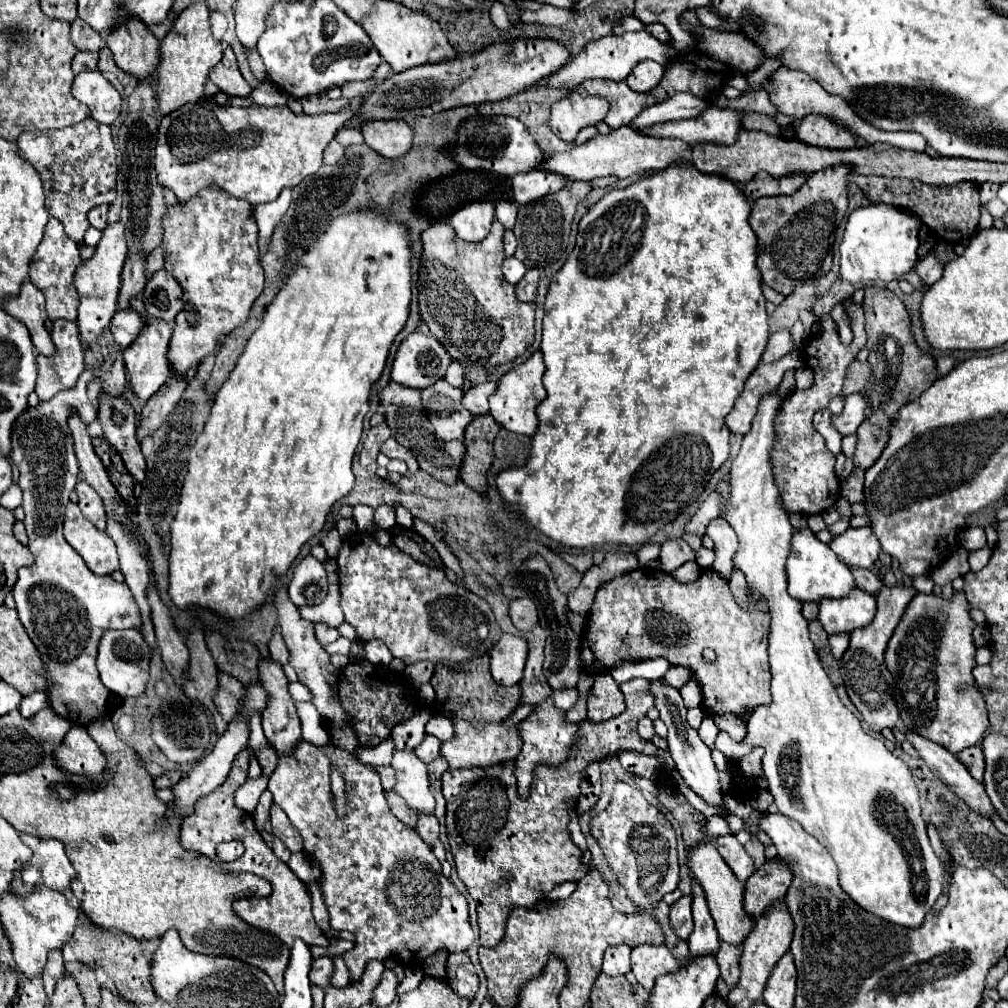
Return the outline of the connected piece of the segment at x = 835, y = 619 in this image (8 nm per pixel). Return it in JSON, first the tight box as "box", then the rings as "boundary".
{"box":[819,591,875,635],"boundary":[[[849,591],[845,599],[821,599],[819,603],[819,621],[829,635],[833,633],[851,633],[865,623],[871,623],[875,617],[875,595],[861,591]]]}

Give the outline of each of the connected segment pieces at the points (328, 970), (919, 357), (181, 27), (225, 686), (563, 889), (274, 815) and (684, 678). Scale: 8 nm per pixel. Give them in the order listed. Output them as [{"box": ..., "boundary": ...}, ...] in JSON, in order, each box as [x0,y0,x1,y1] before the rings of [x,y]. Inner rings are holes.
[{"box":[311,957,333,985],"boundary":[[[321,957],[315,961],[313,965],[313,971],[311,971],[311,983],[313,985],[319,985],[319,981],[327,983],[329,985],[329,977],[333,973],[333,963],[329,957]]]},{"box":[853,287,939,469],"boundary":[[[865,287],[863,308],[865,331],[867,331],[867,349],[871,351],[871,355],[867,359],[871,365],[871,375],[869,375],[869,383],[865,385],[865,391],[861,391],[861,395],[865,395],[867,407],[865,407],[865,421],[861,423],[861,427],[855,433],[857,435],[857,447],[855,447],[853,463],[855,463],[855,467],[869,469],[875,463],[875,459],[881,457],[881,451],[885,449],[885,443],[889,441],[889,427],[895,423],[899,409],[905,403],[909,403],[911,399],[915,399],[921,391],[925,391],[935,379],[939,379],[939,373],[937,373],[935,359],[917,347],[915,337],[911,333],[909,313],[897,295],[893,295],[891,291],[881,289],[881,287]]]},{"box":[157,3,221,115],"boundary":[[[193,3],[173,21],[169,33],[161,41],[161,63],[157,67],[157,101],[163,115],[183,107],[185,103],[199,101],[203,97],[205,83],[211,67],[221,61],[221,43],[213,39],[209,29],[209,7],[207,3]]]},{"box":[213,671,245,721],"boundary":[[[223,671],[217,673],[217,681],[219,681],[219,689],[213,697],[215,707],[223,719],[231,721],[243,709],[241,699],[245,697],[245,687],[233,675]]]},{"box":[549,881,577,901],"boundary":[[[565,881],[565,883],[559,883],[555,889],[551,889],[549,891],[549,899],[551,901],[557,901],[557,899],[563,899],[563,897],[569,897],[573,891],[575,891],[575,887],[577,887],[577,883],[575,881]]]},{"box":[271,805,303,853],"boundary":[[[277,805],[271,807],[271,825],[273,825],[273,833],[289,847],[291,853],[303,849],[303,839],[301,839],[299,831],[289,823],[285,811],[281,811],[281,807],[277,807]]]},{"box":[665,665,693,689],"boundary":[[[673,665],[667,673],[665,673],[665,681],[669,683],[669,685],[673,685],[675,689],[681,689],[689,679],[693,677],[693,673],[691,673],[691,669],[689,667],[683,667],[683,665]]]}]

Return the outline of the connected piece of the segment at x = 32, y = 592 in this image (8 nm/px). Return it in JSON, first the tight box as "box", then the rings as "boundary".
{"box":[11,371,141,727],"boundary":[[[85,371],[73,389],[61,391],[39,407],[27,409],[13,425],[11,451],[11,459],[21,473],[17,485],[23,491],[23,523],[29,535],[27,547],[35,555],[35,565],[25,569],[27,575],[19,575],[13,587],[17,613],[27,635],[41,653],[41,675],[49,683],[45,695],[49,697],[51,709],[83,727],[93,721],[103,721],[109,713],[109,689],[101,683],[95,667],[101,635],[107,629],[141,627],[141,613],[129,587],[117,583],[113,577],[89,571],[87,563],[65,541],[61,531],[69,493],[79,479],[79,463],[67,419],[73,411],[79,413],[83,423],[97,419],[97,407],[87,399],[89,381],[93,381],[93,373]]]}

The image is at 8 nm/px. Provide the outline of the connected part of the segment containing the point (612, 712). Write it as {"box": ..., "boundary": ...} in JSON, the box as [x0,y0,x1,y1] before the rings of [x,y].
{"box":[587,671,626,721],"boundary":[[[599,671],[595,675],[595,683],[589,691],[587,709],[589,721],[606,721],[620,715],[626,708],[624,696],[619,685],[613,681],[609,671]]]}

